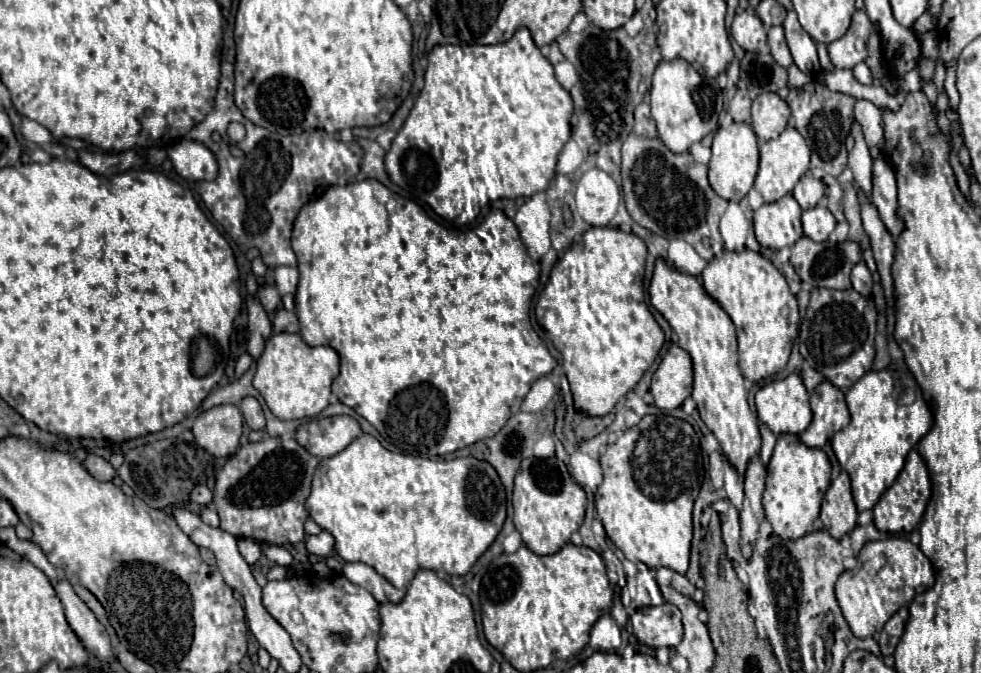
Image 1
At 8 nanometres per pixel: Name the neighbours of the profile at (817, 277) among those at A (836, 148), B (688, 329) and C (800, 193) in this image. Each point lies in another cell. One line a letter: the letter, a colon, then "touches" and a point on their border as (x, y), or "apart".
A: apart
B: apart
C: apart

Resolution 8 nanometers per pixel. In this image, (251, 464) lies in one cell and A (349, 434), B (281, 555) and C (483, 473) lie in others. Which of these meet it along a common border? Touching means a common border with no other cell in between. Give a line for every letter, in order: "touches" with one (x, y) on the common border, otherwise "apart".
A: touches (306, 448)
B: touches (275, 544)
C: touches (310, 490)

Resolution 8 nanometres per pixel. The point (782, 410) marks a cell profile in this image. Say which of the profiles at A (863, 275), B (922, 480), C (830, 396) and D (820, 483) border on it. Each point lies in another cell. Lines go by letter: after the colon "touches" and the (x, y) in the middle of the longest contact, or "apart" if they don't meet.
A: apart
B: apart
C: touches (811, 415)
D: touches (789, 433)

